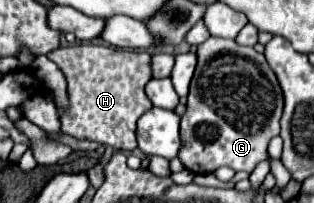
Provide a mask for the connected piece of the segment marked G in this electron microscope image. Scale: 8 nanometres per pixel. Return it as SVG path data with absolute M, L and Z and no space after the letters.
M210 36L198 46L198 66L190 82L188 110L180 122L180 160L194 174L208 174L220 166L252 172L268 152L268 142L280 132L282 88L264 54L234 40Z

